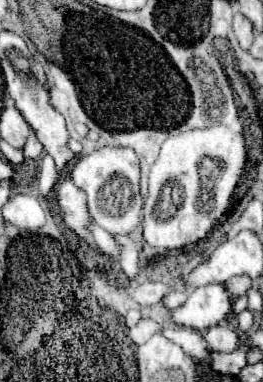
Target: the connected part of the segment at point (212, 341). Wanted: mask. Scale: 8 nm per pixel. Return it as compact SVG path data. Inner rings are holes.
M219 323L205 333L205 341L211 351L233 351L237 347L237 331L225 323Z

